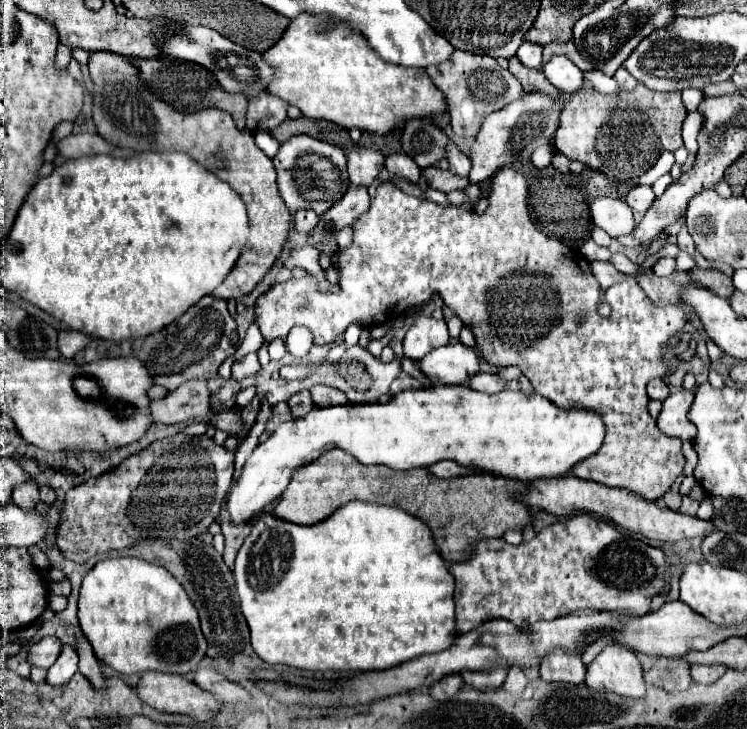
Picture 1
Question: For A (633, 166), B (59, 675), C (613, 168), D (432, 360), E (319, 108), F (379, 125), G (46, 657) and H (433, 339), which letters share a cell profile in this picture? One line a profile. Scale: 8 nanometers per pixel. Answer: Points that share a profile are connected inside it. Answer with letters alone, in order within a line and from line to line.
A C
B
D
E F
G
H

